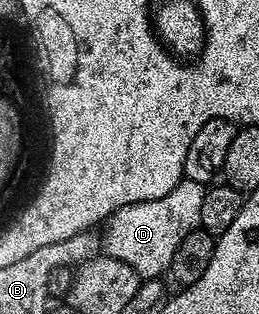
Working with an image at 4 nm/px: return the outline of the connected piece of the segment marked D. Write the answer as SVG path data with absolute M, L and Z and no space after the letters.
M184 178L165 194L165 198L121 206L121 210L107 217L102 225L102 251L117 258L117 262L125 262L125 266L133 266L141 278L162 277L171 267L173 253L181 246L181 238L199 228L201 201L206 193L204 185Z

